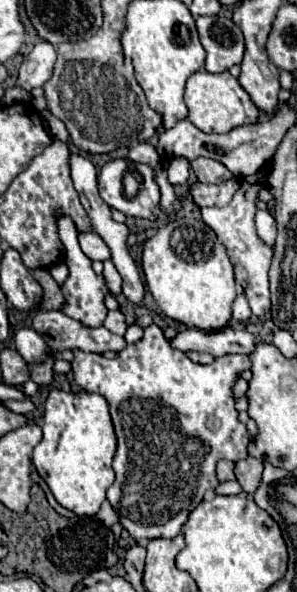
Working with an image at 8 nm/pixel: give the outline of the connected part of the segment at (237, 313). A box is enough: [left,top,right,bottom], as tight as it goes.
[234,295,252,321]

